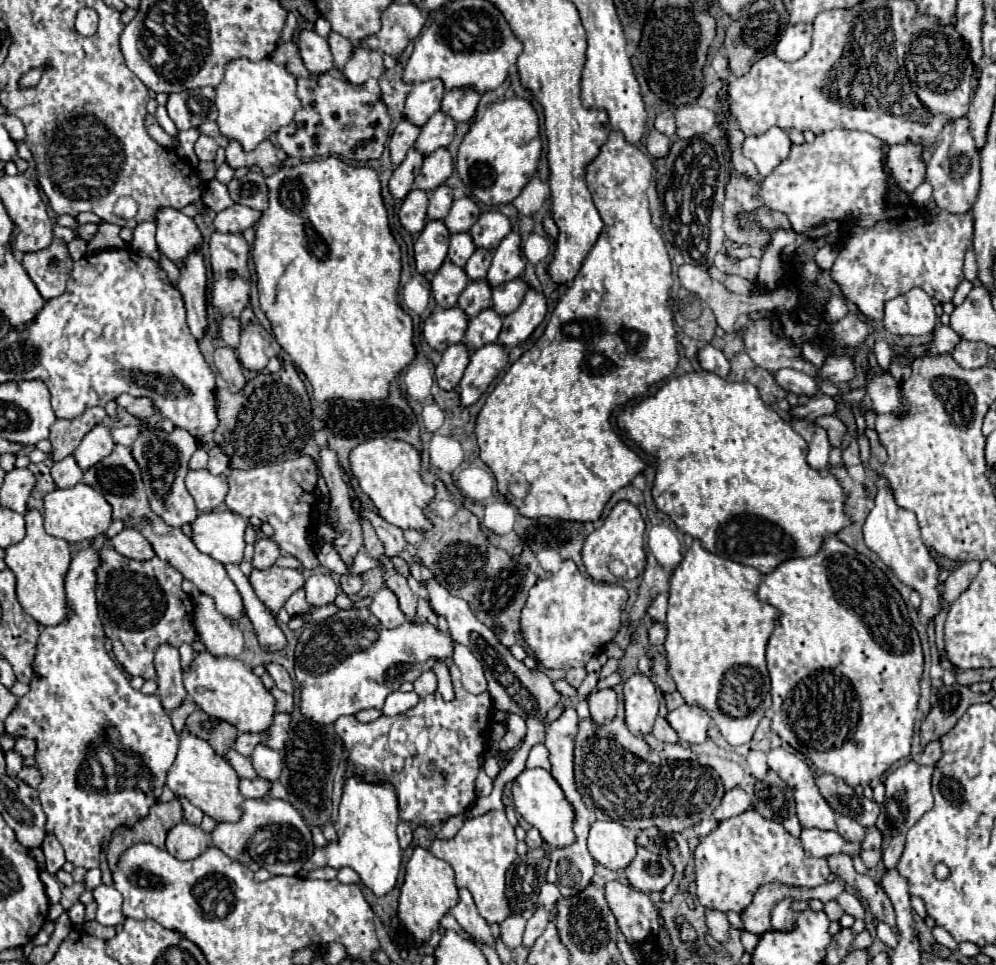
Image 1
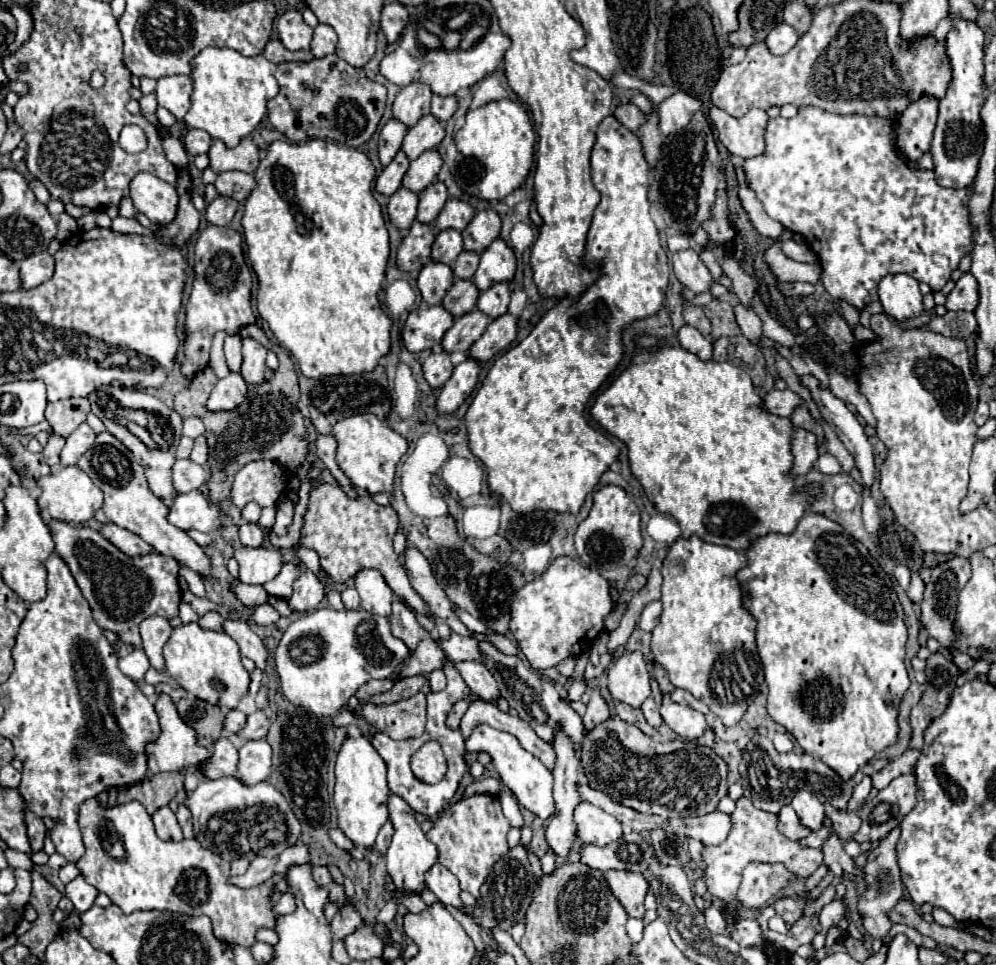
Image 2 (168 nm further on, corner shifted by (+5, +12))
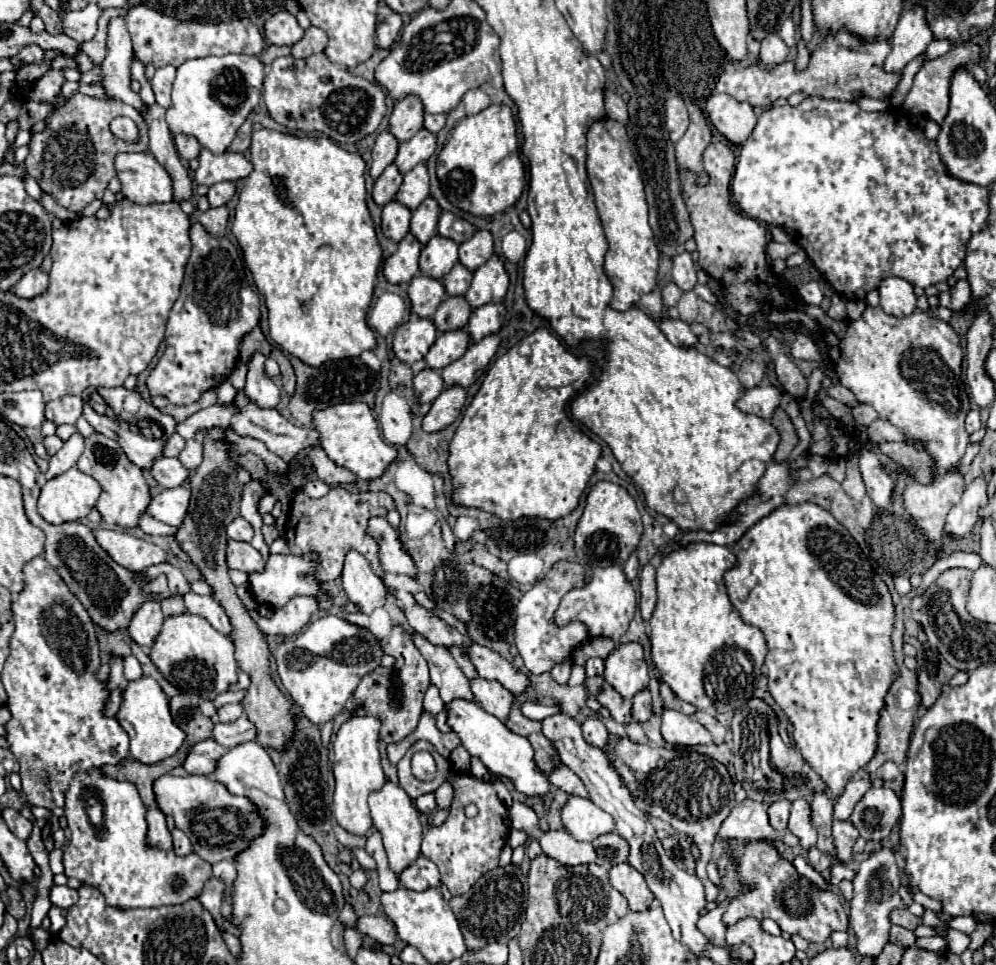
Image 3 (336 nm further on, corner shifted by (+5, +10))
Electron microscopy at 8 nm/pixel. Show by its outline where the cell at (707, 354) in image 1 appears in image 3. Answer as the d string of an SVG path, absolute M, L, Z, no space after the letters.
M660 320L660 330L666 334L666 338L680 348L692 348L698 344L696 334L690 330L690 326L682 320Z

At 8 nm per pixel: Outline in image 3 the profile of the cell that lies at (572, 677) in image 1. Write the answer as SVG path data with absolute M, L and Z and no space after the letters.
M566 660L566 662L556 664L556 666L550 670L550 674L552 674L552 678L554 678L558 684L566 684L568 678L570 678L570 668L572 668L572 662Z

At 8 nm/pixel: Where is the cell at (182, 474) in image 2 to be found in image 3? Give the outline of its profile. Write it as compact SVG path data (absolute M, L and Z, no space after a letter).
M160 458L152 466L152 476L162 488L178 488L190 478L190 470L182 466L178 458Z

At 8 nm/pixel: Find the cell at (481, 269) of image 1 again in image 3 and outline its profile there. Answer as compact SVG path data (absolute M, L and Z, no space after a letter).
M456 262L454 268L444 276L444 288L450 296L460 296L466 294L470 282L472 282L472 270L468 270L464 264Z

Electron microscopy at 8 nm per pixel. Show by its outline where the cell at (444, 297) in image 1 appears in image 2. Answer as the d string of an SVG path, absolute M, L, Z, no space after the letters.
M428 262L416 278L416 286L422 294L422 302L426 302L428 306L440 304L452 282L454 282L452 268L440 262Z

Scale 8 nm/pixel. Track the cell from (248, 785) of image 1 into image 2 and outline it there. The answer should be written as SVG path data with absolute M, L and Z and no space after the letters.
M218 738L210 750L210 758L198 766L198 772L206 778L222 778L234 776L238 766L238 750L228 738Z

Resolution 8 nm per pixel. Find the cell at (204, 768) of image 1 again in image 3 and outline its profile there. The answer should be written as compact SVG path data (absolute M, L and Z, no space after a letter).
M142 678L136 682L128 682L128 688L124 692L124 702L116 714L120 726L130 736L130 754L134 760L142 764L158 764L178 752L178 748L184 744L186 734L174 724L170 716L170 700L164 694L162 686L154 678Z

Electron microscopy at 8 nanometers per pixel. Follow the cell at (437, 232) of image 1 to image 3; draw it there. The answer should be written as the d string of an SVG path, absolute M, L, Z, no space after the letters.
M406 234L400 242L398 250L384 262L384 276L392 284L406 286L418 272L418 258L422 252L422 244L416 240L414 234Z

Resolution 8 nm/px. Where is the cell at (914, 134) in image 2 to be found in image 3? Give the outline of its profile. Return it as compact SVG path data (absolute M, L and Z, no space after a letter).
M956 46L952 52L948 52L946 56L940 56L936 60L928 60L922 70L916 74L914 78L914 84L910 88L910 92L906 94L904 102L902 102L902 110L906 114L912 114L912 116L922 116L928 118L928 120L934 120L936 124L942 124L946 112L948 112L948 88L950 88L950 76L954 72L954 68L958 66L968 66L968 64L974 64L980 60L980 48L978 46Z

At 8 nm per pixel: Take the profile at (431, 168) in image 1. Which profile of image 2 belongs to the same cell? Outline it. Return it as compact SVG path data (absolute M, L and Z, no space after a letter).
M436 150L424 152L420 158L410 162L410 168L402 180L402 186L420 194L424 188L428 188L436 180L440 166L442 166L442 158Z

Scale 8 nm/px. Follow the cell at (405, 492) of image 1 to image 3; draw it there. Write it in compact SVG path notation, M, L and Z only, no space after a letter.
M350 402L340 406L336 404L326 410L314 412L314 426L320 432L322 448L328 454L328 458L338 466L354 472L362 482L380 478L398 456L396 448L382 438L382 432L378 428L378 422L372 410L362 402Z

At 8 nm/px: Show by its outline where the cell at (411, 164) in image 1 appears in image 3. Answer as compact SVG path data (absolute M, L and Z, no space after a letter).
M390 164L382 176L374 182L374 190L372 190L372 198L378 206L384 206L388 204L390 200L394 200L398 188L402 184L402 172L398 170L396 164Z

